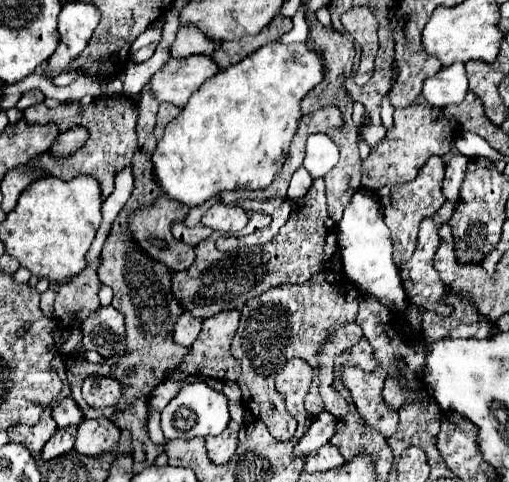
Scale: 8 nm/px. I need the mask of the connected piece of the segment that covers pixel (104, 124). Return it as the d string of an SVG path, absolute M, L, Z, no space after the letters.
M100 96L94 98L92 104L70 104L70 106L56 106L48 108L46 104L36 104L24 110L24 118L30 124L56 124L58 132L70 130L74 126L82 126L88 130L88 138L84 146L76 152L70 154L68 158L52 158L52 152L46 150L44 154L38 154L32 158L26 166L32 170L48 170L50 176L58 176L62 180L66 178L76 178L80 174L94 176L100 186L104 198L108 198L114 190L114 176L132 164L132 156L136 152L136 116L138 116L138 102L130 96Z

